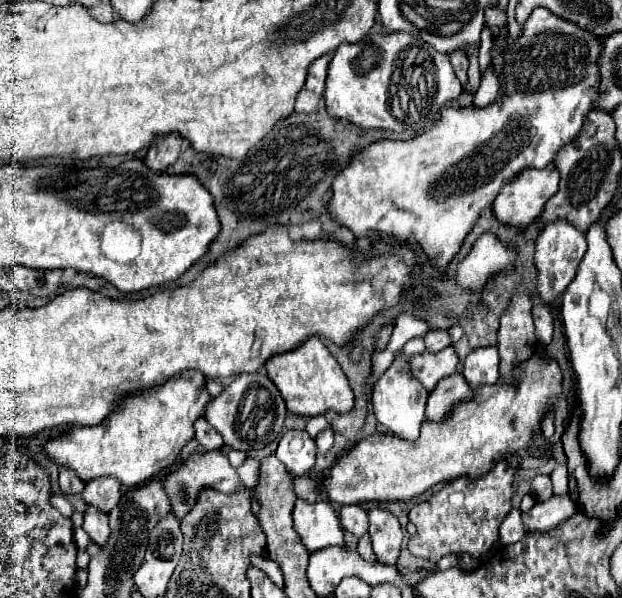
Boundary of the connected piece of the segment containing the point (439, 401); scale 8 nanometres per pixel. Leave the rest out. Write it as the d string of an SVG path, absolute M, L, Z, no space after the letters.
M461 373L445 377L437 383L435 391L431 391L429 395L427 419L443 423L443 419L447 419L447 415L451 413L451 407L469 399L473 399L473 389L469 387L467 381L463 381Z

